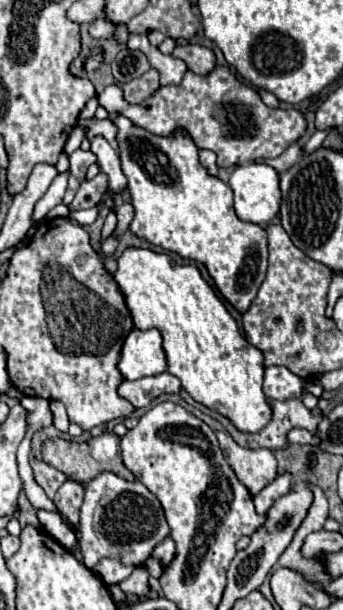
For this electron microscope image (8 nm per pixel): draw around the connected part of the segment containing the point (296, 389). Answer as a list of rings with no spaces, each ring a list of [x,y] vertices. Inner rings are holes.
[[[268,366],[264,370],[264,394],[270,400],[288,400],[292,396],[300,396],[302,386],[308,386],[308,392],[312,392],[316,398],[320,398],[324,392],[322,386],[298,378],[286,366]]]

